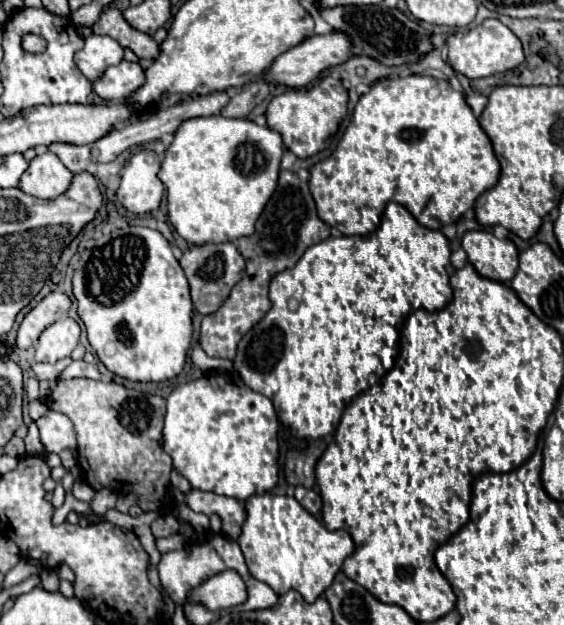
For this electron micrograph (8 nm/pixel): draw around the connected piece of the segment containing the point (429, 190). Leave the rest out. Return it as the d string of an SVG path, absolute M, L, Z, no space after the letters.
M409 75L373 83L371 91L357 101L336 150L327 159L315 163L309 173L309 189L319 219L343 235L369 235L379 227L381 213L389 201L407 207L423 227L443 229L455 223L475 205L475 199L483 191L497 183L499 161L461 91L455 91L445 79Z

